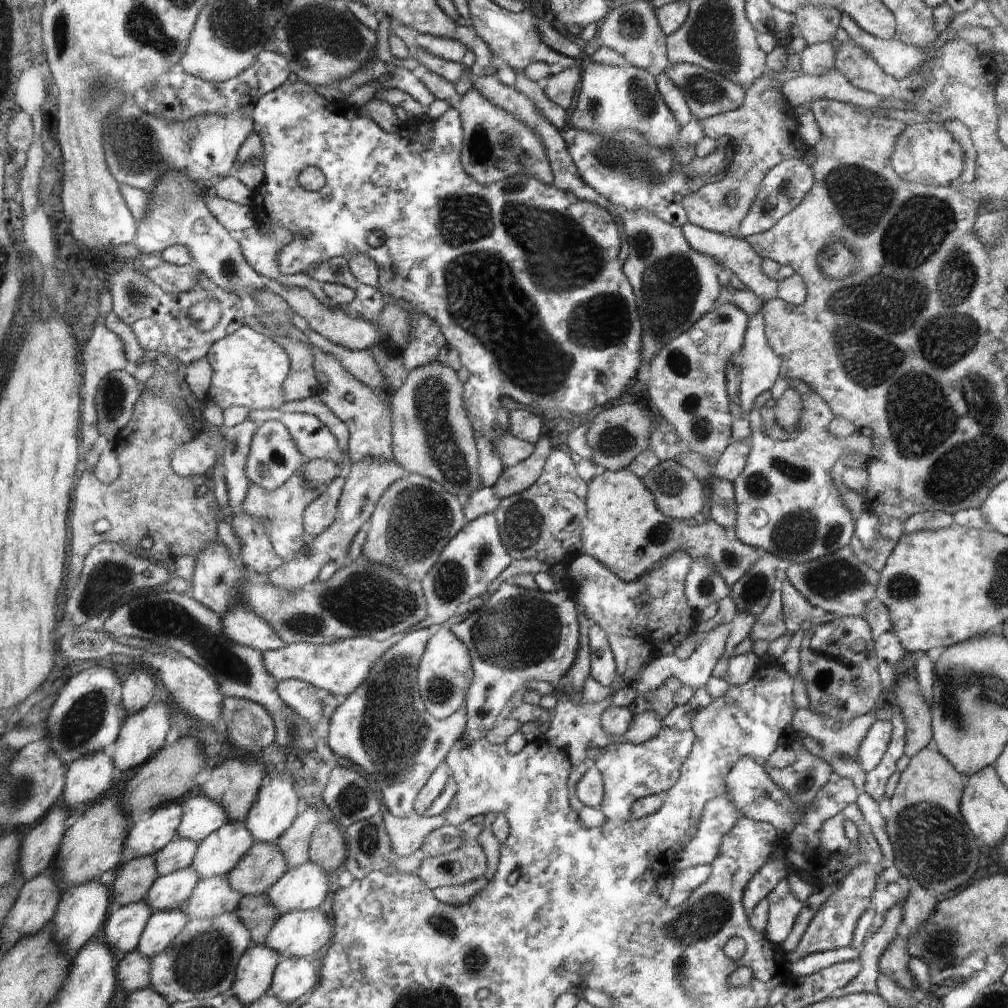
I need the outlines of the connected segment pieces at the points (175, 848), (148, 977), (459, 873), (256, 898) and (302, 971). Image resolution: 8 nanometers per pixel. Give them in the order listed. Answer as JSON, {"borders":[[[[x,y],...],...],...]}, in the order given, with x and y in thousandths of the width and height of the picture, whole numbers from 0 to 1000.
{"borders":[[[[175,831],[164,843],[157,846],[157,860],[160,869],[172,867],[175,863],[188,861],[194,855],[200,835],[190,831]]],[[[139,942],[122,948],[117,962],[121,978],[130,985],[152,979],[151,964],[152,952]]],[[[480,809],[466,812],[462,815],[458,815],[458,817],[454,817],[452,820],[456,823],[456,830],[458,831],[456,840],[445,847],[422,850],[419,857],[417,857],[417,861],[415,861],[415,869],[419,873],[423,871],[425,880],[429,883],[439,879],[465,877],[465,875],[479,869],[483,863],[482,847],[474,836],[475,827],[481,822]]],[[[266,885],[242,888],[234,905],[249,925],[250,937],[263,937],[278,909]]],[[[282,948],[273,962],[272,973],[267,986],[274,986],[280,994],[290,995],[300,986],[313,978],[313,964],[308,952]]]]}

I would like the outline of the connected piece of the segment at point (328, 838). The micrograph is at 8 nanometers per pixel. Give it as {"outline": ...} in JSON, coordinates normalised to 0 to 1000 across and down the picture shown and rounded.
{"outline":[[[319,815],[312,821],[307,837],[307,853],[315,855],[323,867],[333,867],[333,861],[343,852],[343,837],[333,817]]]}

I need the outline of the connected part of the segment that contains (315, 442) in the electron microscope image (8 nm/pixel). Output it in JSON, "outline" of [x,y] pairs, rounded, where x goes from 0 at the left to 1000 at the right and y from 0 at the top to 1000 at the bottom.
{"outline":[[[251,406],[247,408],[246,416],[253,420],[268,417],[280,419],[305,457],[326,455],[337,462],[348,456],[341,452],[341,446],[337,446],[335,437],[313,413],[277,406]]]}

